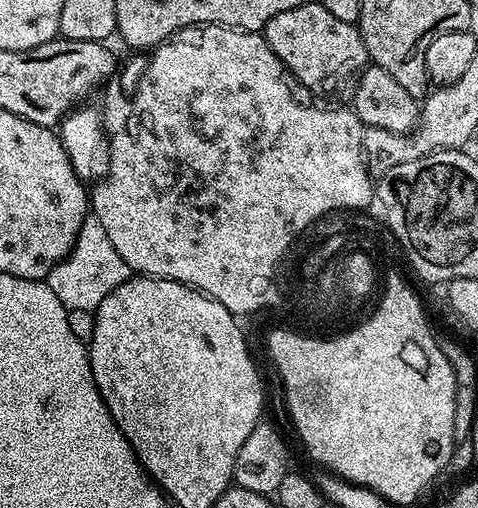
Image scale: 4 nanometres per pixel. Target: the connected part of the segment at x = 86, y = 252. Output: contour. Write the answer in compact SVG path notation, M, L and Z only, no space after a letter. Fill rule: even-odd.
M89 214L82 223L78 232L77 242L70 255L61 263L55 264L53 270L47 276L45 283L57 295L61 304L68 311L91 310L99 308L101 302L127 279L130 279L131 271L121 254L113 247L105 226L95 215Z

